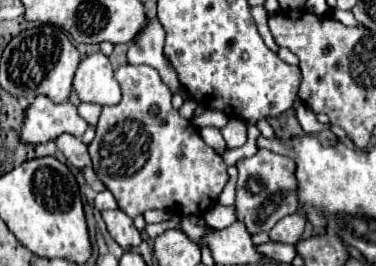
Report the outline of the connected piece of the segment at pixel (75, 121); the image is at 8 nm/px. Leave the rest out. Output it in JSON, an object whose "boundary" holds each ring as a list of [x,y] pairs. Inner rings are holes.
{"boundary":[[[37,96],[25,112],[25,124],[21,140],[29,144],[41,144],[55,140],[59,134],[81,136],[87,130],[87,122],[77,114],[71,102],[55,104],[47,96]]]}

